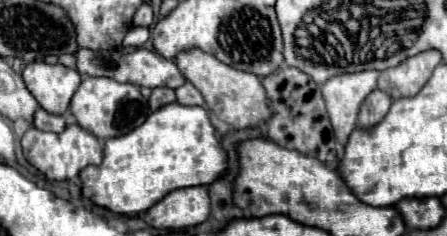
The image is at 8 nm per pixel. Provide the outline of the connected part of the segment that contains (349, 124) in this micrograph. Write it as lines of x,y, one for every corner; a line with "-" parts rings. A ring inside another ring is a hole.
364,70
334,76
322,86
322,96
326,100
330,122
342,146
346,146
348,136
358,126
358,112
362,100
366,100
366,96
372,90
376,90
378,76
380,76
378,70

